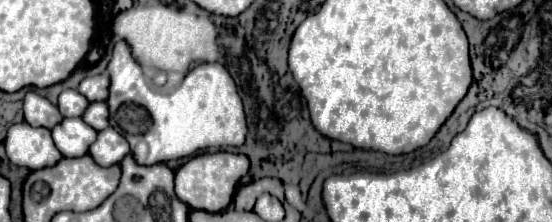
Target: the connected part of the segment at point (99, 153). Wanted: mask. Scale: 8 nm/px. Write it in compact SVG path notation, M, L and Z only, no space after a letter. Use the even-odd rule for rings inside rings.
M112 126L98 132L96 142L90 146L90 156L94 156L94 162L100 166L118 164L128 152L130 146L126 144L126 138L120 132L116 132Z

